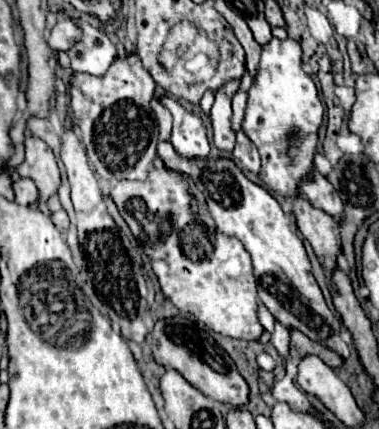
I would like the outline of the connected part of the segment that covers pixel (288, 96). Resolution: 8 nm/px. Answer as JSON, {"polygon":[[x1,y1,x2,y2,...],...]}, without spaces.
{"polygon":[[273,38,261,50,259,70,253,78,253,86,247,92,247,108,241,130,249,136,249,140,257,146,261,156,261,170,259,178,269,186,269,190,293,200,299,196,299,186,305,178,313,176,313,158,317,154,317,136,323,122,323,104,319,100,315,82,303,70,303,50,299,42,287,38,279,40]]}

